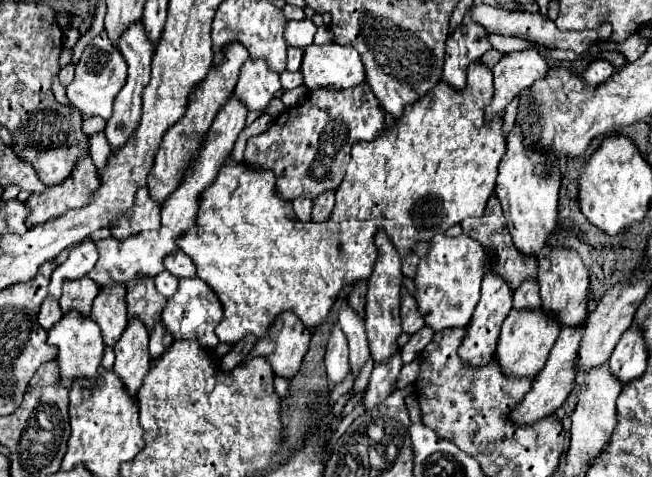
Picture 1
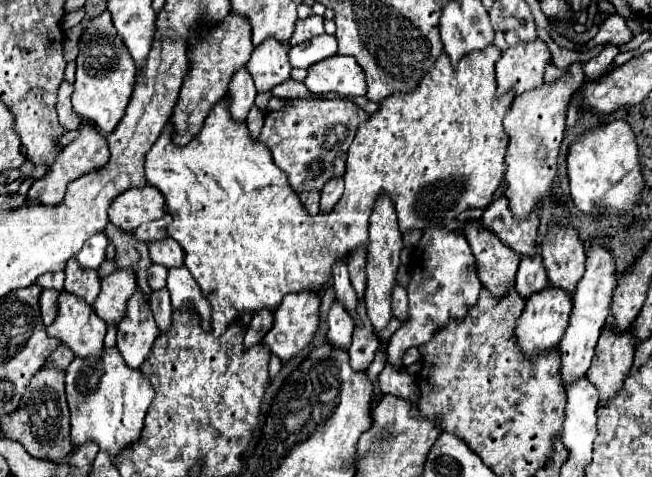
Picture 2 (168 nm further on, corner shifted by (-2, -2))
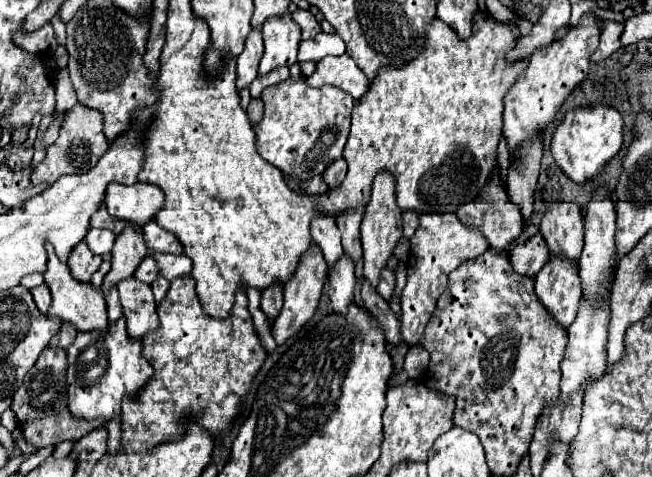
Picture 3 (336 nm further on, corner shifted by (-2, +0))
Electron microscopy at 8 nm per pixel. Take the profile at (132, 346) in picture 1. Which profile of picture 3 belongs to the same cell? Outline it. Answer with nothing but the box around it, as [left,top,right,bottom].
[117,278,159,340]

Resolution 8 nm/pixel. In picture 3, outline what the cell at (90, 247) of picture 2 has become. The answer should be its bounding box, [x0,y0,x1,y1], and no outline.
[85,228,115,256]

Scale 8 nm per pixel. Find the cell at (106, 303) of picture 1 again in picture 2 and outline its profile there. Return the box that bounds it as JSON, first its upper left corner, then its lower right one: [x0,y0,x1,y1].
[93,268,137,324]

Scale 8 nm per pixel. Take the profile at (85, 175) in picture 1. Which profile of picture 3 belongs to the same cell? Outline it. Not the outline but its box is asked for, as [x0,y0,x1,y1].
[31,104,109,184]

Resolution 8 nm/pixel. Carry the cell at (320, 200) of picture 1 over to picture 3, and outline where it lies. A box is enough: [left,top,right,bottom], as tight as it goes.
[323,158,347,190]

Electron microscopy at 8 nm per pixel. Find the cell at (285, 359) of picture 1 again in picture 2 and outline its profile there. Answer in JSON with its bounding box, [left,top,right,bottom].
[261,290,321,362]

